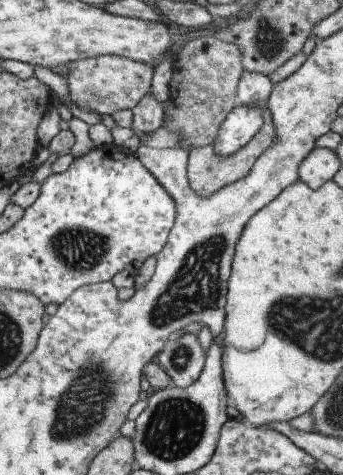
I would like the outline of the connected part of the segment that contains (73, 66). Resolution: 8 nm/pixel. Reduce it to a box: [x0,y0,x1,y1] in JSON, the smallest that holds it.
[67,55,153,116]

